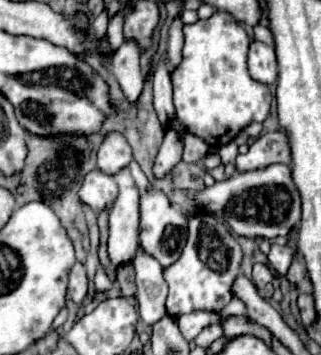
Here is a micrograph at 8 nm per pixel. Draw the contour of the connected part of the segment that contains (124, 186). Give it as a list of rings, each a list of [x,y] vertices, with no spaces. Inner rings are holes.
[[[129,168],[115,176],[119,196],[109,210],[109,258],[113,266],[127,264],[135,258],[139,246],[139,190]]]

